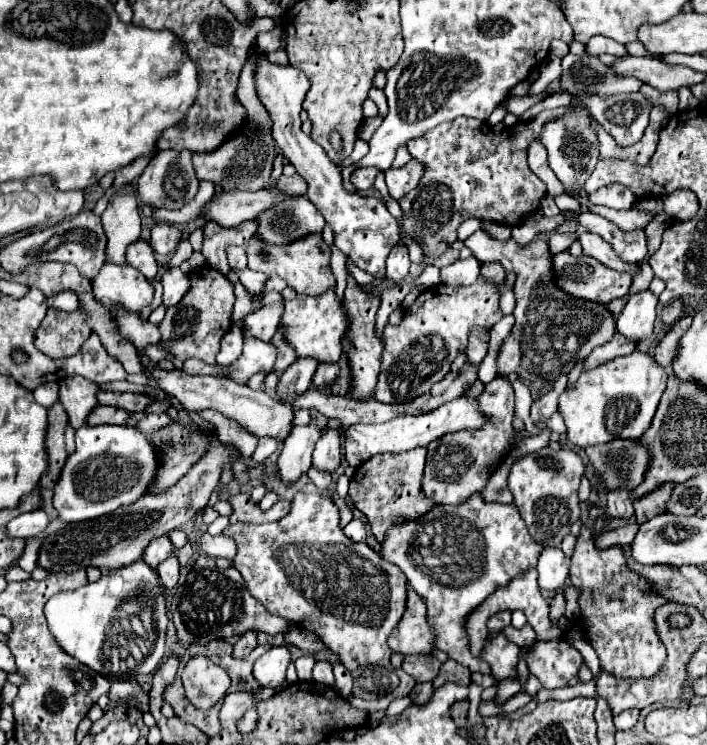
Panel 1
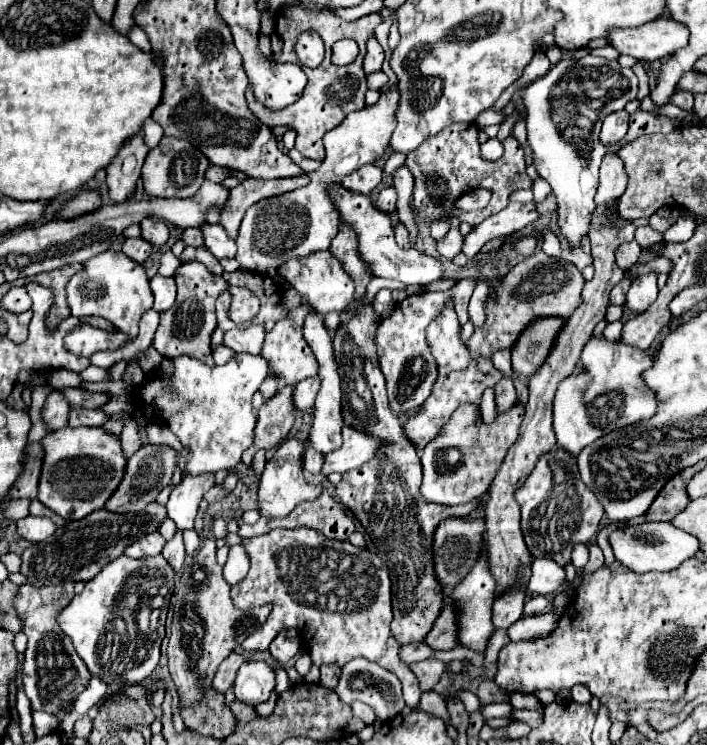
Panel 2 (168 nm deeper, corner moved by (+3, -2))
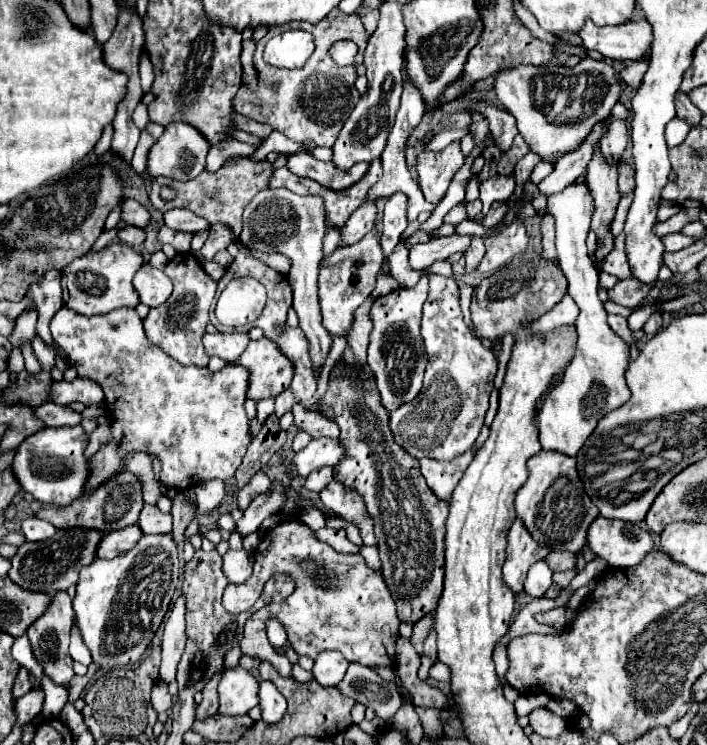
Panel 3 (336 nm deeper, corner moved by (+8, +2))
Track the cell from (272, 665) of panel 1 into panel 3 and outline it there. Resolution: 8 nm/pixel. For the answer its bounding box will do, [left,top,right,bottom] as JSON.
[218,665,258,715]

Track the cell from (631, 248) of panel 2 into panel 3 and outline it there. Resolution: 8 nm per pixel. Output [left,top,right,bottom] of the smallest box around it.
[602,235,632,281]

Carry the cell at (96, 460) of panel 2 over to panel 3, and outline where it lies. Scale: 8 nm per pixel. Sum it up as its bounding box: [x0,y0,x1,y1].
[12,425,88,505]

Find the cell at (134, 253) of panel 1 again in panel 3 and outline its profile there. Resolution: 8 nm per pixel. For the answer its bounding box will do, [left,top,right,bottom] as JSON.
[118,225,146,247]

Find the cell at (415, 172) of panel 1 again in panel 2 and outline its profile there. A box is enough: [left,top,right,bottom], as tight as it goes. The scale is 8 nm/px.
[375,187,397,213]

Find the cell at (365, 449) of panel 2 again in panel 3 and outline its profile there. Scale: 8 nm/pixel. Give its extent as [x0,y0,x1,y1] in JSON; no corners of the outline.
[292,437,342,477]

